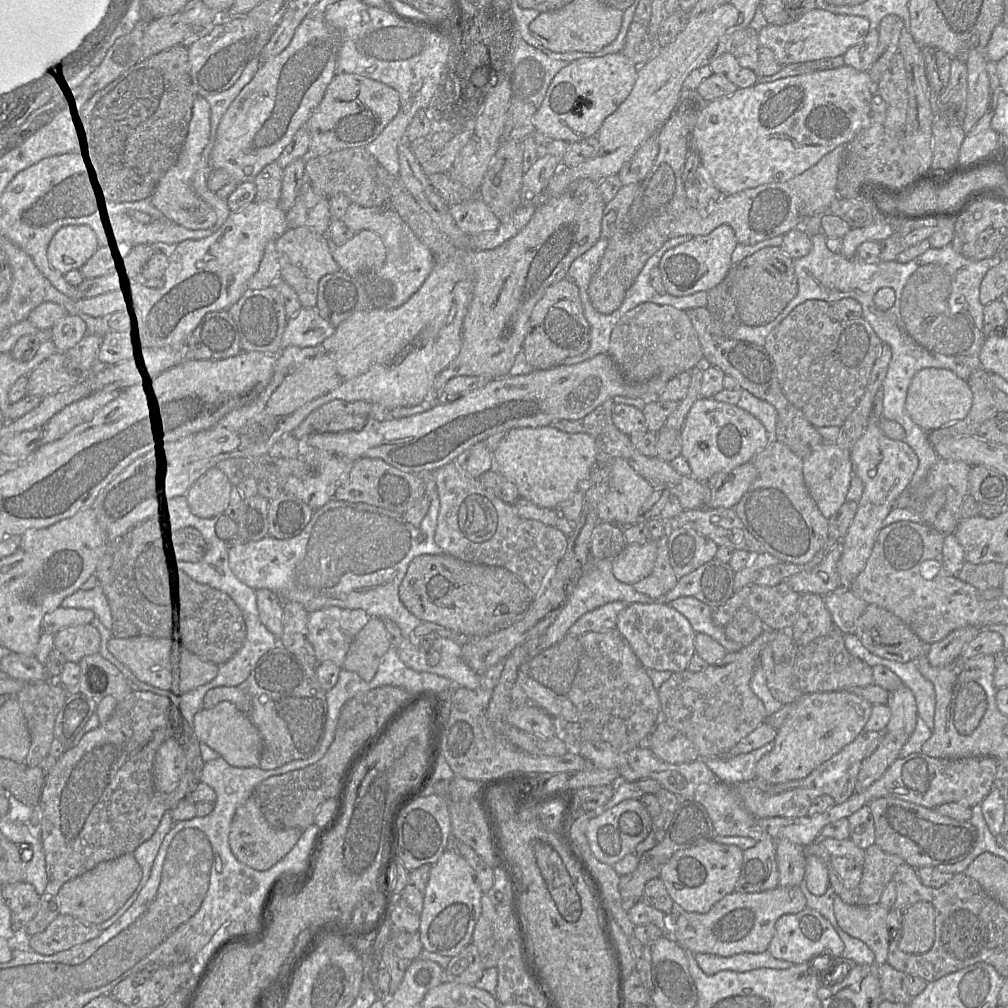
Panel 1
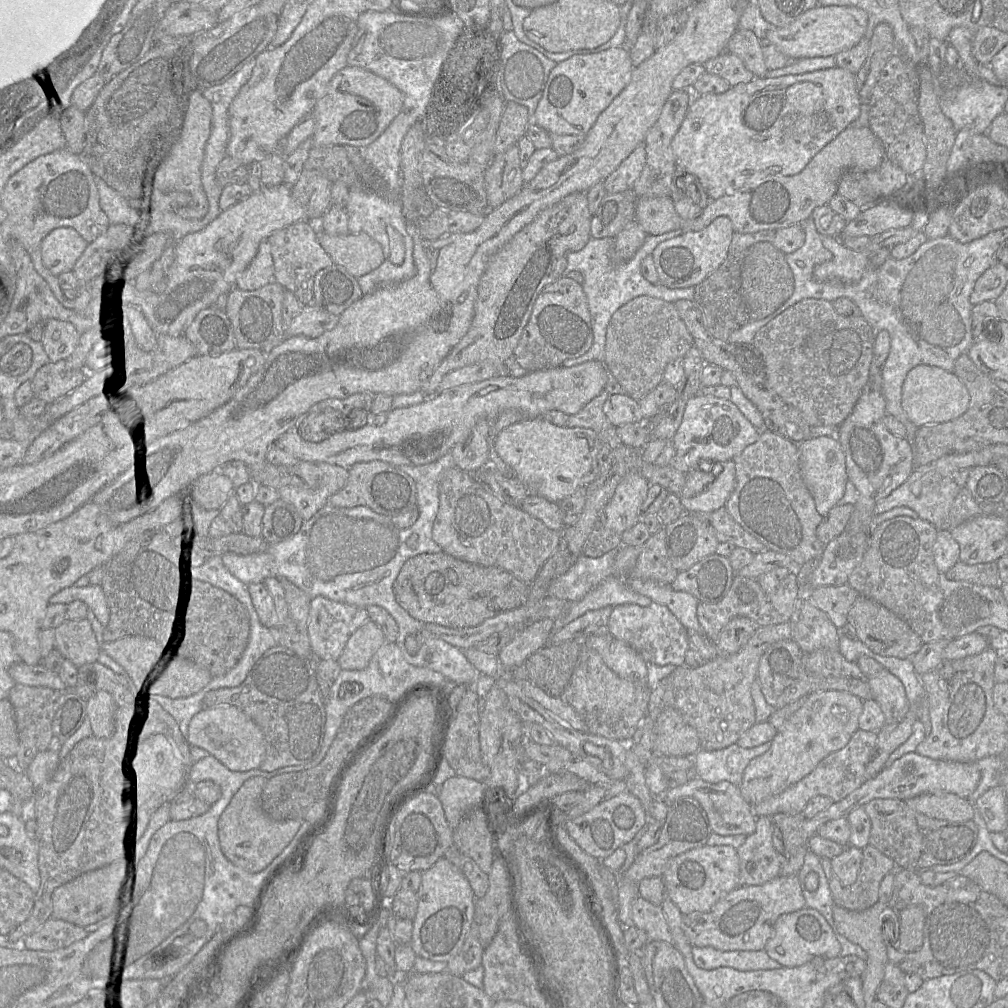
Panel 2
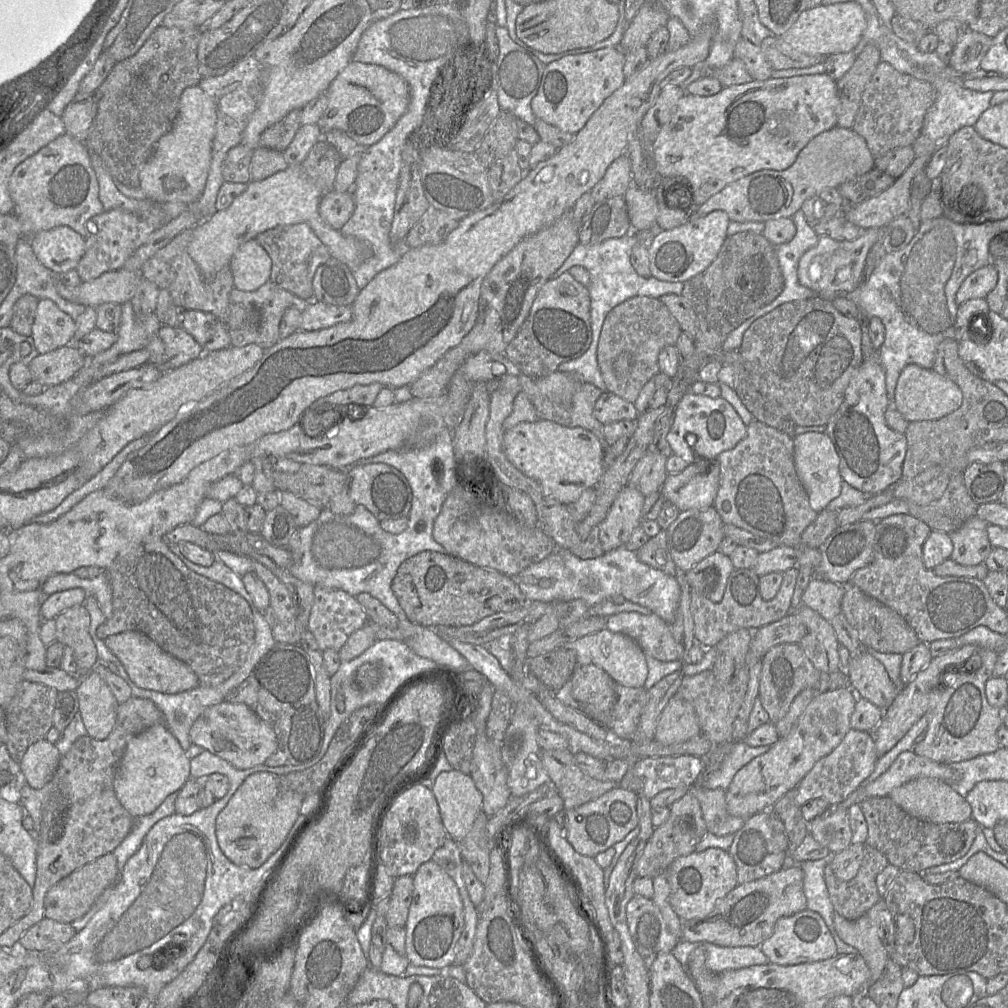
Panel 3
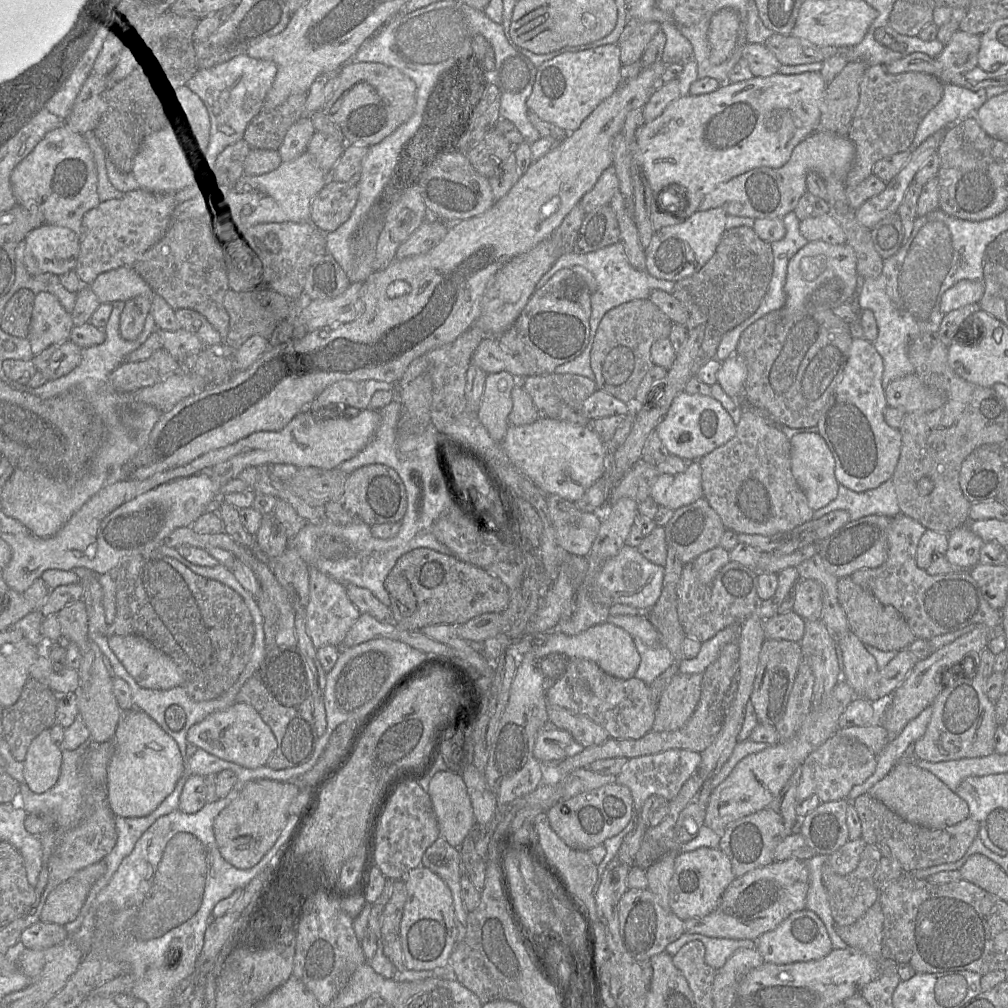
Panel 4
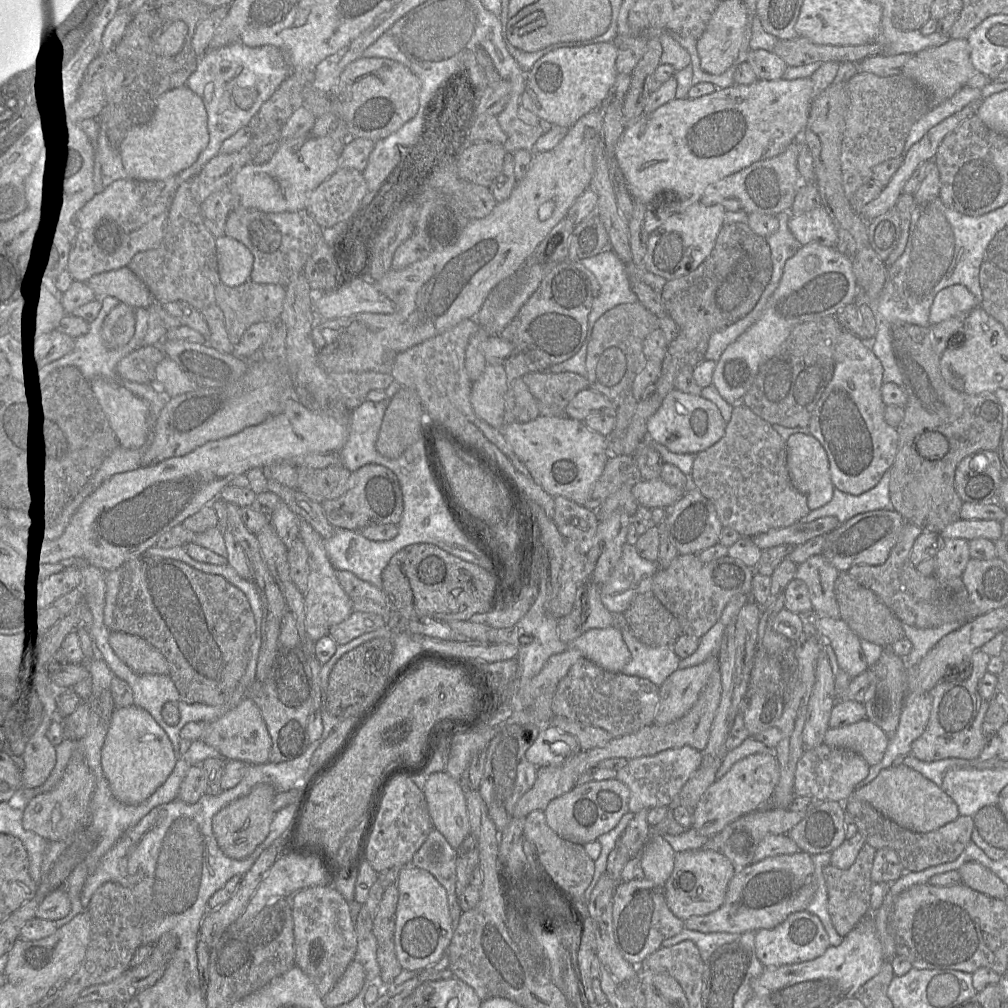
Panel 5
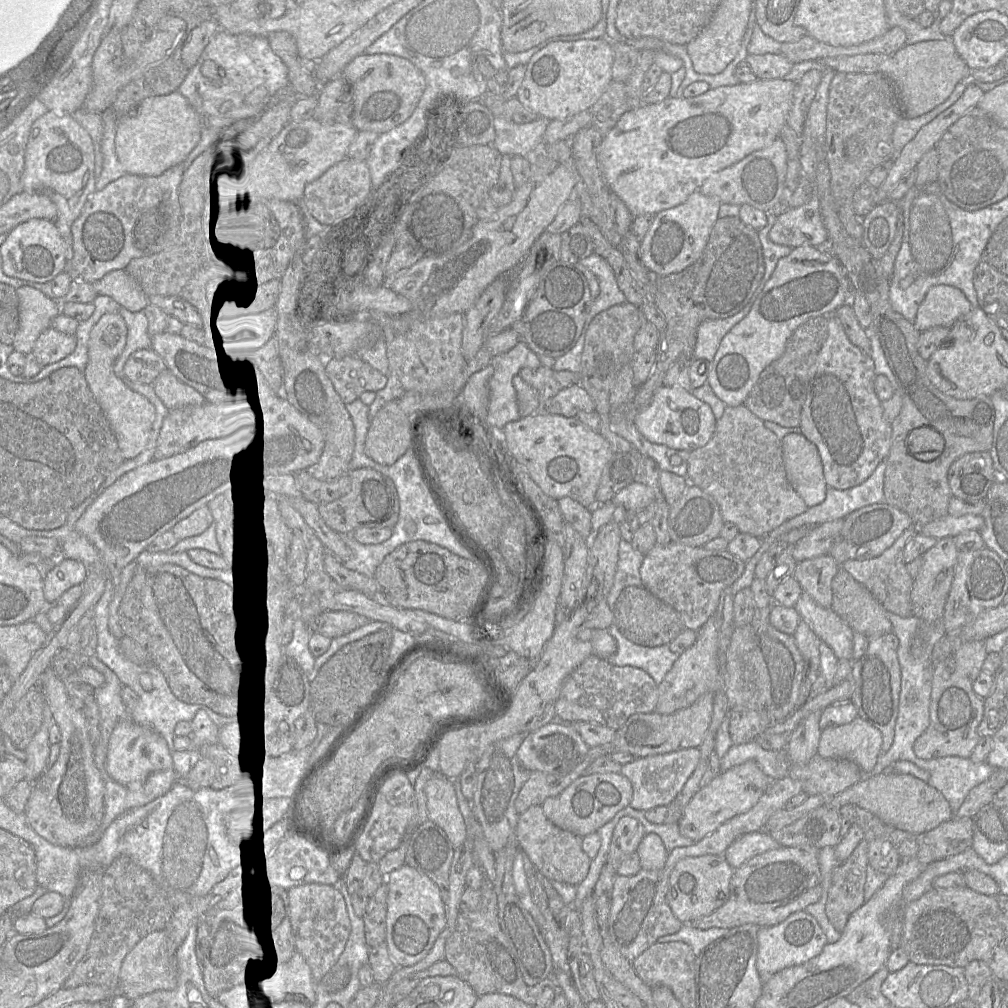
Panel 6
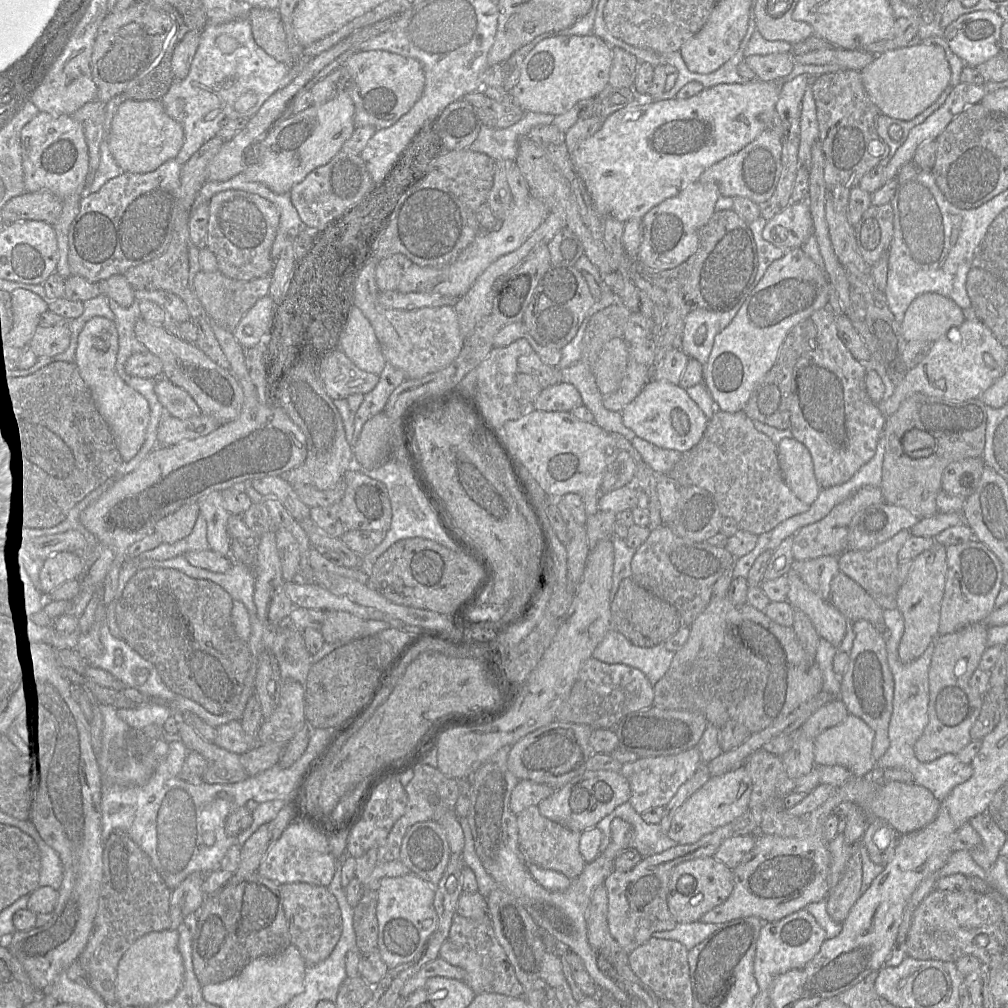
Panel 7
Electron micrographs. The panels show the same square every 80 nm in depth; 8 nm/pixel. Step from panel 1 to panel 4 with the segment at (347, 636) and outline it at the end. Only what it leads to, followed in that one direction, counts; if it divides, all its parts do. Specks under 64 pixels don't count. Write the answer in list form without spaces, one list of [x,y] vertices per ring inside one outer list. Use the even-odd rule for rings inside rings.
[[[309,566],[309,602],[306,606],[307,633],[316,649],[326,646],[342,646],[347,632],[361,615],[347,596],[345,585]]]

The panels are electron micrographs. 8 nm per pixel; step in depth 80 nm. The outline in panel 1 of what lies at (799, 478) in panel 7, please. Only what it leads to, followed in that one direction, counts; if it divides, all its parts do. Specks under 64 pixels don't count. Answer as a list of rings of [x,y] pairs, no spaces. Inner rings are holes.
[[[824,441],[810,455],[801,459],[805,485],[822,515],[829,519],[846,502],[853,476],[849,451],[841,448],[837,443]]]

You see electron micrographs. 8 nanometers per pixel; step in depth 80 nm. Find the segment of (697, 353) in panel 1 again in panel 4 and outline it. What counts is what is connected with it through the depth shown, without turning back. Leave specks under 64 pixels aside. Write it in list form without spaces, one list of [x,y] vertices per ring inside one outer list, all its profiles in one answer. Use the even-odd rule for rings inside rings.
[[[637,299],[609,310],[601,319],[590,353],[590,365],[598,390],[615,398],[634,403],[642,379],[654,366],[651,346],[660,339],[669,338],[673,322],[649,299]]]

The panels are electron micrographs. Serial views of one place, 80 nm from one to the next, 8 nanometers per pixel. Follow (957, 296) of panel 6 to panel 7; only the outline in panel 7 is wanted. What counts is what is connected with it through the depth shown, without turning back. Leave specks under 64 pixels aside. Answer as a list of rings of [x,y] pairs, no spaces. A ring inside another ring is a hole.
[[[928,292],[910,304],[900,325],[907,342],[934,343],[966,320],[964,310],[952,299]]]

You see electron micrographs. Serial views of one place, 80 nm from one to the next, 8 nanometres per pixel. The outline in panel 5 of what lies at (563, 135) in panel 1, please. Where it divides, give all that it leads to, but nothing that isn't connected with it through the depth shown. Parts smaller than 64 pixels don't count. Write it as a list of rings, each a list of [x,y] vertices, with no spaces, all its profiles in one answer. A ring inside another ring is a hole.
[[[613,42],[555,49],[528,71],[521,105],[552,125],[571,128],[582,116],[598,109],[607,97],[618,74],[616,58]]]

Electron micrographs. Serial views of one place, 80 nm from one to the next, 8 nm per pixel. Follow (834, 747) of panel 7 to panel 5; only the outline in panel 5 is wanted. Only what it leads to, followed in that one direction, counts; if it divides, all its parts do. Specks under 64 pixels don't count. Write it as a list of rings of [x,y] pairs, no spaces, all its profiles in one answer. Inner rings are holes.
[[[867,719],[842,728],[828,728],[823,739],[827,746],[858,753],[870,767],[882,760],[889,741],[884,731]]]

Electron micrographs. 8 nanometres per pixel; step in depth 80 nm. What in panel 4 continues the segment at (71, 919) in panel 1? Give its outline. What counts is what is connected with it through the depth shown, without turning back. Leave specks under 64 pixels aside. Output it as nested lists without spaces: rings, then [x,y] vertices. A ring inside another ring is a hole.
[[[40,920],[23,930],[19,942],[25,948],[44,949],[63,942],[69,936],[70,933],[64,925]]]

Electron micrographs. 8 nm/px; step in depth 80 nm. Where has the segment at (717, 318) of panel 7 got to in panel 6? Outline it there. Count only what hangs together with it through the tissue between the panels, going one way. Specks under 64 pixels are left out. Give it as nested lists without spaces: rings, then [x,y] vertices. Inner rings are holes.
[[[748,304],[728,318],[703,321],[697,329],[693,359],[704,359],[711,362],[722,338],[749,313],[750,307],[751,304]]]

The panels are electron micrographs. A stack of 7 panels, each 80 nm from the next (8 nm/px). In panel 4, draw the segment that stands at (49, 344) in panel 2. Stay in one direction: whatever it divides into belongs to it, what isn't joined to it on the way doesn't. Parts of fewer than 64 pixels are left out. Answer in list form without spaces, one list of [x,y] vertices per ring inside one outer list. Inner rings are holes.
[[[49,292],[35,294],[27,336],[34,356],[51,345],[70,340],[73,327],[71,314],[54,295]]]

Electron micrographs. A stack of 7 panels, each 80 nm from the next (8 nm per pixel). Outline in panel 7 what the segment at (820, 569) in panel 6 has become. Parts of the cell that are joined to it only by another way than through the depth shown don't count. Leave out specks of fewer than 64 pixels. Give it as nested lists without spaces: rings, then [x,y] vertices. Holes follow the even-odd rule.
[[[837,556],[794,560],[791,568],[811,590],[822,599],[829,601],[831,581],[840,571]]]

